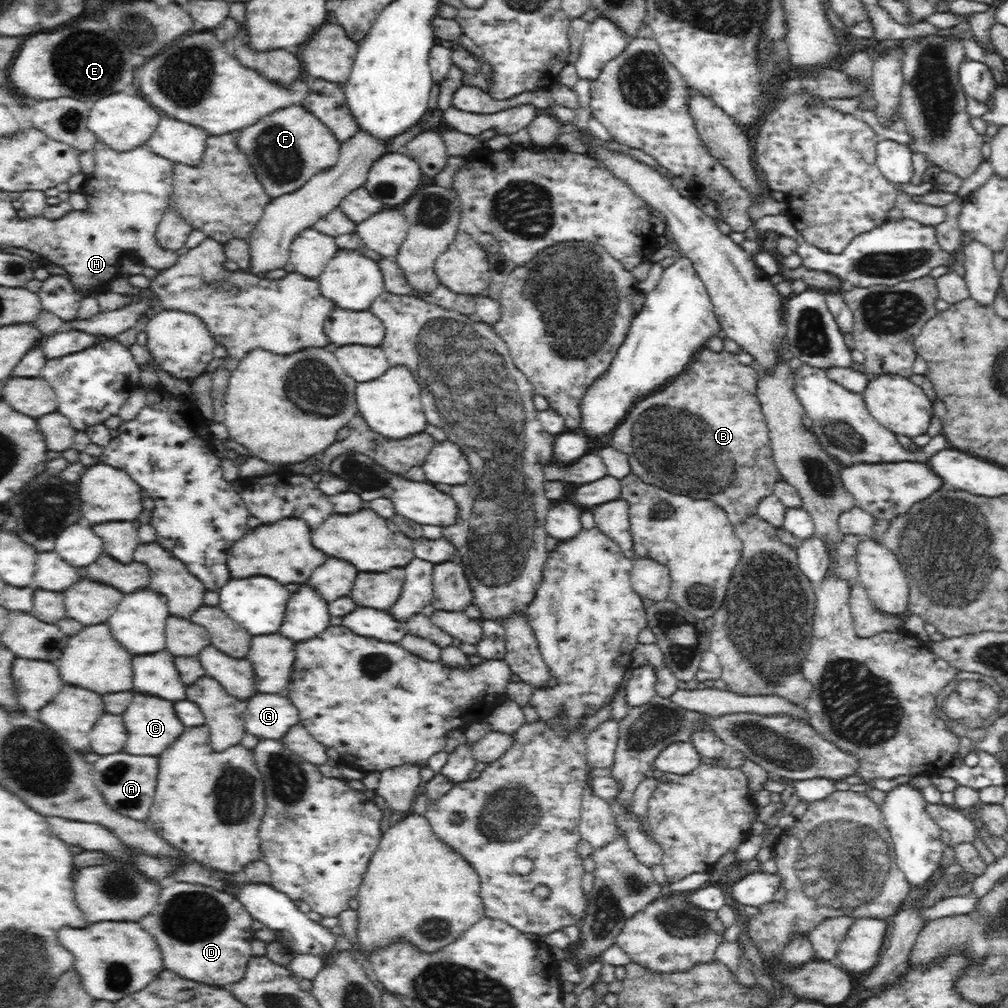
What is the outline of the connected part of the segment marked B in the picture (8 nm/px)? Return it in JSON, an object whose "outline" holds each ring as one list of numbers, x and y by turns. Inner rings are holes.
{"outline":[[707,347,702,348,694,354,685,370,667,381,662,390,636,402,624,422,613,430,612,446,628,456,632,473,646,483,669,490,672,494,682,493,693,498,712,500,728,513,733,525,740,524,744,518,757,514,759,500,772,495,774,482,783,480,773,461,769,429,756,388,758,369,743,365,734,353,724,350,712,352]]}

